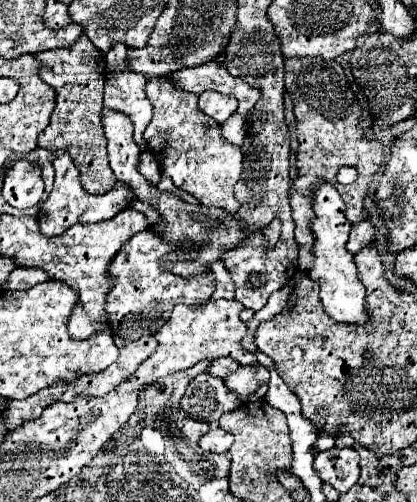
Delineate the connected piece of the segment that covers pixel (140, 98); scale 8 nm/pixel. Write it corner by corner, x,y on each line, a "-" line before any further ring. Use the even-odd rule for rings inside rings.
116,42
108,52
106,52
106,68
108,68
108,78
104,82
104,106
106,108
112,108
112,110
118,110
122,114
126,114
132,124
134,124
134,140
136,144
140,146
140,150
148,150
148,142
144,140
144,130
146,126
150,124
150,118
152,118
152,106
150,106
150,100
146,98
146,92
144,92
144,84
146,84
146,76
144,74
136,74
130,70
128,66
128,48
122,44
122,42

